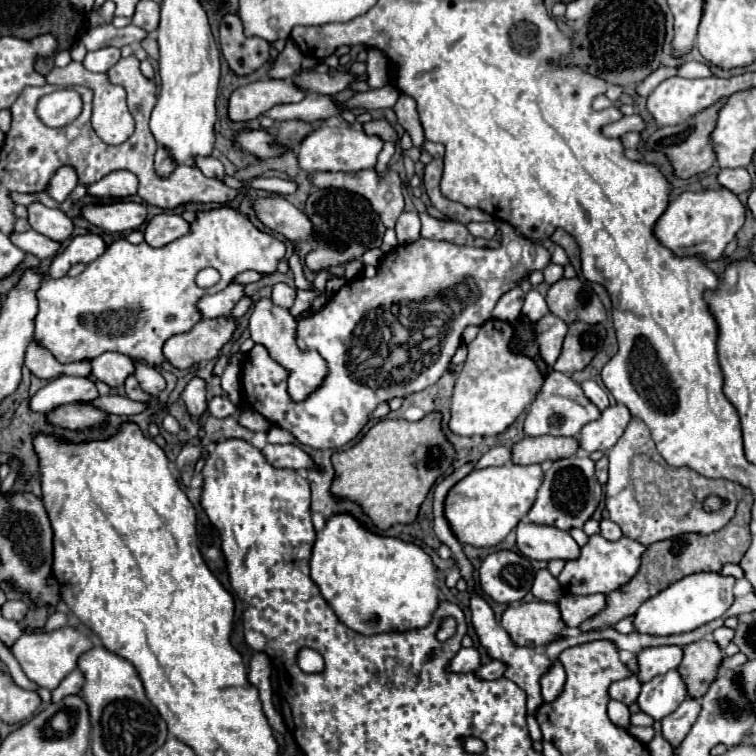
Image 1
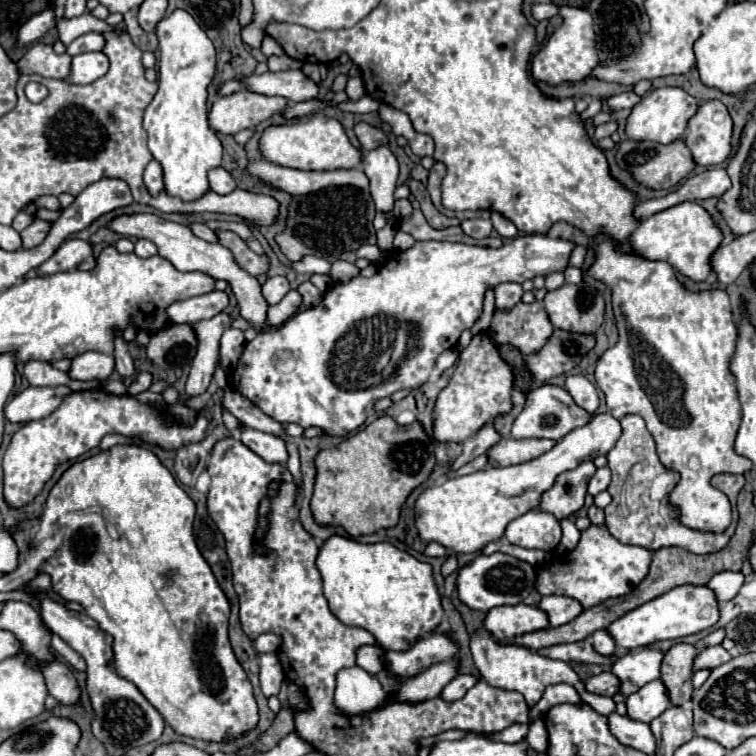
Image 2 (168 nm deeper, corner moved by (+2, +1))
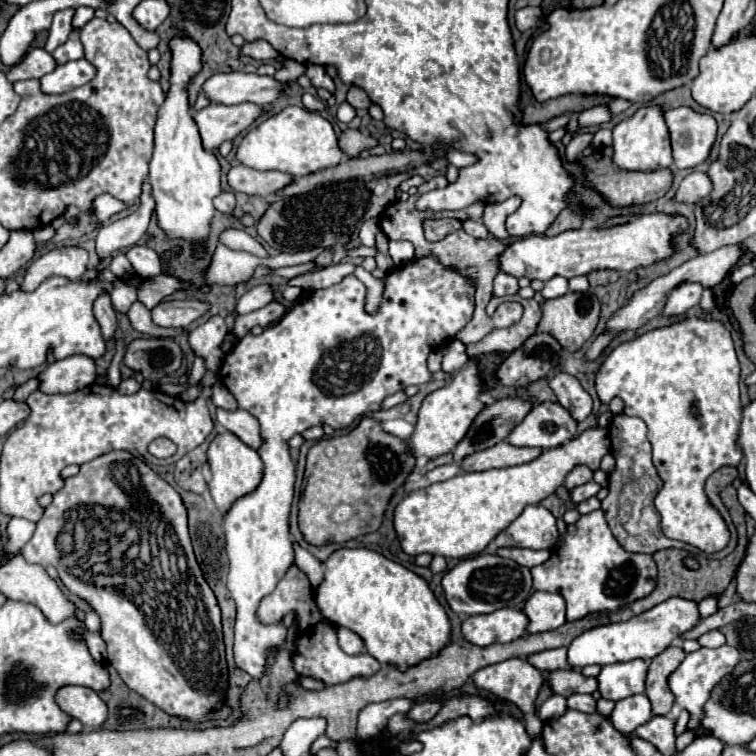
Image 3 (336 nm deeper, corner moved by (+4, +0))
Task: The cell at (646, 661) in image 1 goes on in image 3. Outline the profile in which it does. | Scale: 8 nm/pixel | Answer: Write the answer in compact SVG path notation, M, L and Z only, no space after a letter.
M633 659L629 663L613 663L613 667L601 667L597 675L597 691L603 699L621 701L625 697L645 691L645 671L647 663Z

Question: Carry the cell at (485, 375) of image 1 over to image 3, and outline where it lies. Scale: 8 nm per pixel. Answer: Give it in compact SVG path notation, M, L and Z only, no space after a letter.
M473 359L467 361L467 367L463 371L459 371L451 385L433 391L433 395L427 395L419 413L417 413L417 423L415 423L415 431L409 437L407 445L413 457L421 457L425 455L427 459L435 459L443 453L453 451L453 447L463 439L465 431L469 429L469 423L473 423L473 415L477 415L477 411L481 411L483 403L479 403L479 393L483 391L481 387L481 379L477 373L477 363Z

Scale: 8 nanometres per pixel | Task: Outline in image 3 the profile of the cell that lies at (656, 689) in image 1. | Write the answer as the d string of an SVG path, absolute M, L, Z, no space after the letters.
M631 695L629 699L621 699L615 703L609 719L613 727L621 733L633 733L639 725L651 719L651 703L645 695Z

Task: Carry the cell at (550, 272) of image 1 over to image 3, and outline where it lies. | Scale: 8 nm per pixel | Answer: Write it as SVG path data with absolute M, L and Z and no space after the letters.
M553 277L545 283L541 295L543 299L555 299L555 297L561 297L565 295L569 289L567 289L567 279L565 277Z

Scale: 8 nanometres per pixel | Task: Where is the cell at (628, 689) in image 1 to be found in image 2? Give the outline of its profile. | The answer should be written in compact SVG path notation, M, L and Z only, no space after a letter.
M601 672L597 676L589 676L585 680L585 686L593 694L603 694L603 696L615 696L619 694L621 682L613 672Z

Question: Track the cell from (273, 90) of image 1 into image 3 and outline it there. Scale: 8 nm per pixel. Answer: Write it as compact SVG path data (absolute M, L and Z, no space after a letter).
M253 103L241 105L207 105L193 113L193 121L199 127L201 143L207 151L215 151L223 141L235 139L245 131L263 111Z

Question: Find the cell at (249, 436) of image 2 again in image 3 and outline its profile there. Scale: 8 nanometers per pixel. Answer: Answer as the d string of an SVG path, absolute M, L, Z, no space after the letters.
M217 409L217 421L231 431L233 435L237 435L245 445L257 449L257 443L261 443L261 433L259 433L259 423L257 419L253 419L253 415L249 415L243 409L235 409L235 411L227 411L227 409Z

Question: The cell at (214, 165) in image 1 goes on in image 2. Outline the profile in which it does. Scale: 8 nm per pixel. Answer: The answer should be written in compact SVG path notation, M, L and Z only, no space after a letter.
M211 168L209 170L209 174L207 174L207 178L209 178L209 186L211 186L211 190L215 190L217 194L229 194L231 190L235 190L235 180L233 180L233 176L225 170L225 168Z

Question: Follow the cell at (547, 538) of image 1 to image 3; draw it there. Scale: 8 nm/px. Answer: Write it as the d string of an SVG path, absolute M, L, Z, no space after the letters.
M527 505L523 513L495 537L497 547L553 549L559 539L555 517L541 505Z

